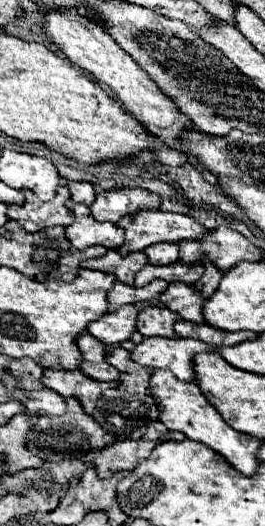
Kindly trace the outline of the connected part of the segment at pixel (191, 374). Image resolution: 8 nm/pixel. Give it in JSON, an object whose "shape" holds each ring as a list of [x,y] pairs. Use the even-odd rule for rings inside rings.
{"shape":[[[146,337],[132,351],[132,359],[148,369],[168,369],[180,381],[196,381],[194,357],[198,353],[214,353],[218,347],[208,347],[200,339],[164,339]]]}

